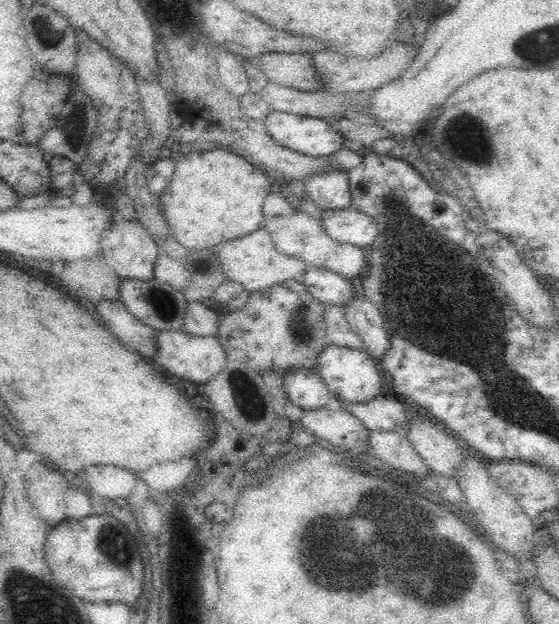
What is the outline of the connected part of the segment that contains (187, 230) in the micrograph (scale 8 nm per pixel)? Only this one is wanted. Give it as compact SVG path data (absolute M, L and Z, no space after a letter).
M214 139L208 141L202 149L194 149L190 155L185 154L175 160L175 171L158 200L164 221L178 241L180 254L184 250L218 246L258 230L265 221L262 212L265 197L281 187L283 185L279 180L267 175L258 165L249 163L230 143L223 139Z

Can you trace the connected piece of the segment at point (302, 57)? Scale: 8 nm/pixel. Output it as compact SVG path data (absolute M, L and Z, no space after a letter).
M269 53L261 57L258 62L270 81L301 91L318 91L322 89L318 73L314 73L314 65L310 54Z

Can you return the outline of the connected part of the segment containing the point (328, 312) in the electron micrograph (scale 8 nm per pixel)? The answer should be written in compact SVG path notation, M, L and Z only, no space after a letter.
M328 305L324 308L322 317L324 317L329 342L334 343L336 346L364 349L362 338L352 331L342 306Z

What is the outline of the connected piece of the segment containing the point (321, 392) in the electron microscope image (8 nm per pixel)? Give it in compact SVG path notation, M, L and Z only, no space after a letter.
M290 368L282 377L282 390L300 409L312 410L332 404L332 394L315 369Z

